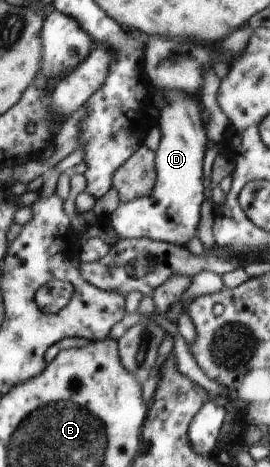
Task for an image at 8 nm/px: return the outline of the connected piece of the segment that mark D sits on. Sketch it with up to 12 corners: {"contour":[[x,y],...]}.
{"contour":[[186,91],[160,92],[154,187],[103,219],[118,240],[185,247],[206,135]]}

